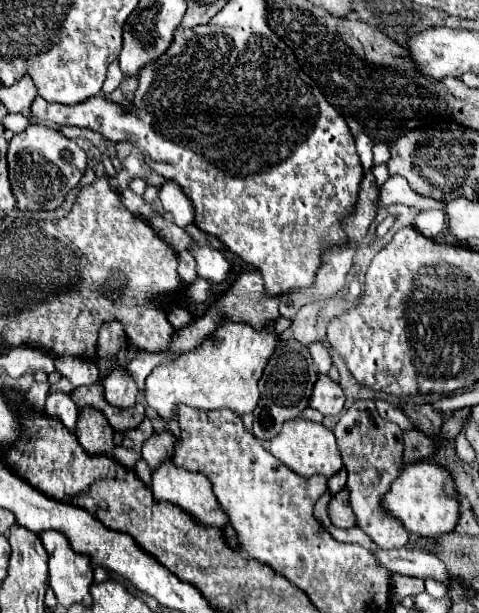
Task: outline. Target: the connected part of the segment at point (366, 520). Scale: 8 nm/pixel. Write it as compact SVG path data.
M356 400L340 414L334 436L348 470L346 488L350 490L350 506L356 514L358 528L364 530L380 548L404 548L410 540L408 532L382 506L382 498L390 490L390 482L396 480L404 468L402 430L378 416L374 400Z

